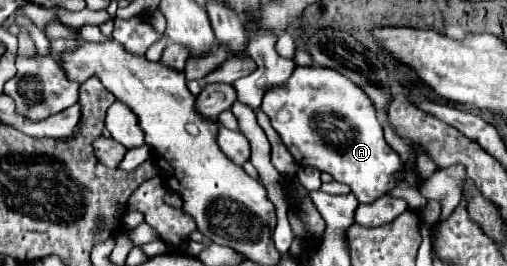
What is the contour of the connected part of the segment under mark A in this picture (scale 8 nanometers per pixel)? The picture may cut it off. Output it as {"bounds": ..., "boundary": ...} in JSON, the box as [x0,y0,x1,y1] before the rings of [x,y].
{"bounds":[260,67,402,203],"boundary":[[[296,67],[284,87],[270,89],[260,109],[270,117],[282,143],[298,165],[310,165],[346,183],[360,203],[374,203],[402,181],[402,159],[386,143],[376,109],[350,79],[326,67]]]}

